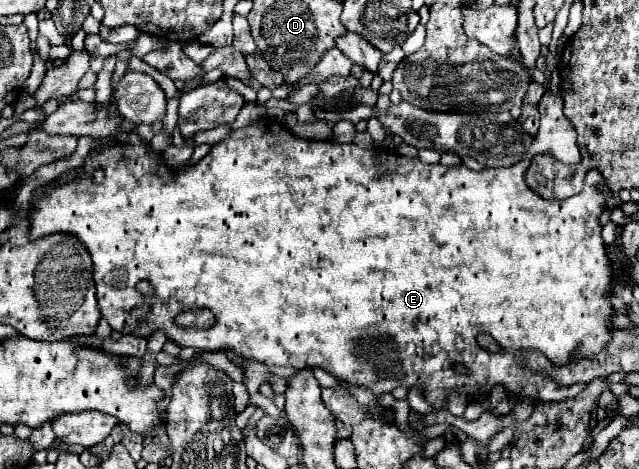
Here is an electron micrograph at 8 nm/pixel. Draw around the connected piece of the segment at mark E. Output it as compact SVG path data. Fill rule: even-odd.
M259 119L243 129L235 129L229 137L225 137L219 145L215 145L199 163L191 165L191 167L181 167L179 171L171 171L169 167L163 162L162 158L158 156L156 159L149 159L147 153L145 153L145 145L141 143L141 139L137 135L131 135L127 145L123 143L117 143L117 141L103 141L101 143L101 151L97 157L87 157L85 159L85 167L81 171L81 179L79 181L73 181L71 185L61 185L57 189L51 189L45 197L39 197L35 201L35 211L31 213L31 239L39 239L43 235L51 235L51 233L73 233L77 235L83 245L87 247L87 251L91 253L93 257L93 273L95 273L95 285L97 285L97 301L99 301L99 309L101 309L101 315L103 319L107 319L107 323L111 325L111 329L123 333L123 335L139 335L139 337L149 337L153 331L157 329L163 329L167 333L167 337L175 343L179 343L181 347L195 347L199 351L223 351L223 349L233 349L235 353L241 353L245 357L255 357L257 361L263 361L263 363L273 363L273 365L285 365L285 367L293 367L293 369L301 369L301 367L321 367L325 371L329 371L331 375L335 375L337 379L343 379L347 383L353 383L357 387L367 387L369 391L373 391L375 395L381 395L381 393L391 393L395 387L421 387L423 389L423 397L425 401L433 407L433 411L445 411L447 409L447 401L451 395L467 395L467 397L475 397L475 395L487 395L495 385L503 385L507 389L507 395L513 395L513 397L533 397L535 401L565 401L569 397L575 397L579 395L585 385L583 383L577 383L575 387L557 387L553 381L543 381L543 379L535 379L535 373L523 369L521 365L517 365L511 357L499 357L499 353L487 353L487 359L483 355L479 355L483 349L477 345L477 335L479 333L489 333L501 347L505 349L511 349L511 347L539 347L539 351L553 363L553 365L567 365L571 363L573 357L593 357L597 355L609 341L611 341L611 319L613 319L613 313L615 313L615 307L613 307L613 299L615 299L615 293L613 293L613 279L615 279L615 273L613 273L613 267L611 267L611 259L607 255L607 247L603 243L603 237L601 237L601 213L605 211L603 203L607 199L613 197L611 189L603 183L603 175L599 175L599 171L589 171L585 175L585 185L583 185L583 191L573 195L573 197L567 197L567 199L543 199L541 195L537 195L523 179L525 175L526 164L520 164L519 167L503 167L503 169L487 169L487 171L473 171L469 169L465 164L458 166L444 166L440 163L437 164L424 164L418 157L410 158L397 153L391 153L391 151L383 151L381 147L373 147L373 149L361 149L353 143L335 143L335 141L317 141L317 139L305 139L305 137L295 137L291 131L287 131L281 123L277 121L271 121L271 119ZM97 167L103 167L105 169L105 181L101 185L93 185L89 181L91 177L91 171L97 169ZM141 279L147 279L153 283L155 287L155 297L153 299L141 299L141 303L145 305L145 313L143 313L143 319L141 319L141 305L137 305L137 281ZM189 307L199 307L199 309L209 309L213 315L215 315L215 323L209 325L209 327L181 327L175 323L177 315L183 313L185 309ZM457 363L463 363L467 365L469 373L467 375L459 375L453 371L453 367Z

